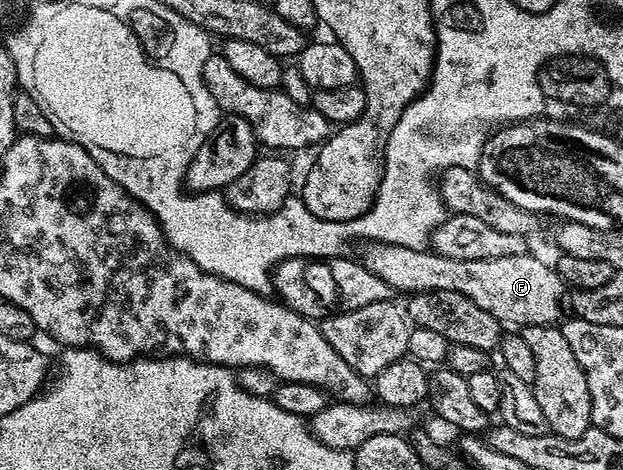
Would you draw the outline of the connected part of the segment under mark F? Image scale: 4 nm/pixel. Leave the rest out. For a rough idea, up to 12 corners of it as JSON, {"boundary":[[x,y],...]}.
{"boundary":[[368,242],[393,291],[462,292],[501,324],[551,326],[565,284],[535,253],[454,260]]}

